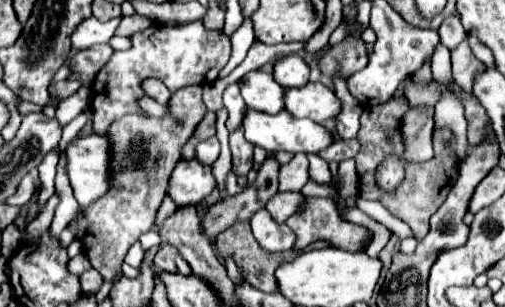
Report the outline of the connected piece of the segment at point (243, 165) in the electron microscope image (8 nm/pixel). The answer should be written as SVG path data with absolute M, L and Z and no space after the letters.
M242 127L236 133L230 133L230 151L232 151L232 173L236 177L246 177L254 165L252 161L254 145L248 145L244 139Z

